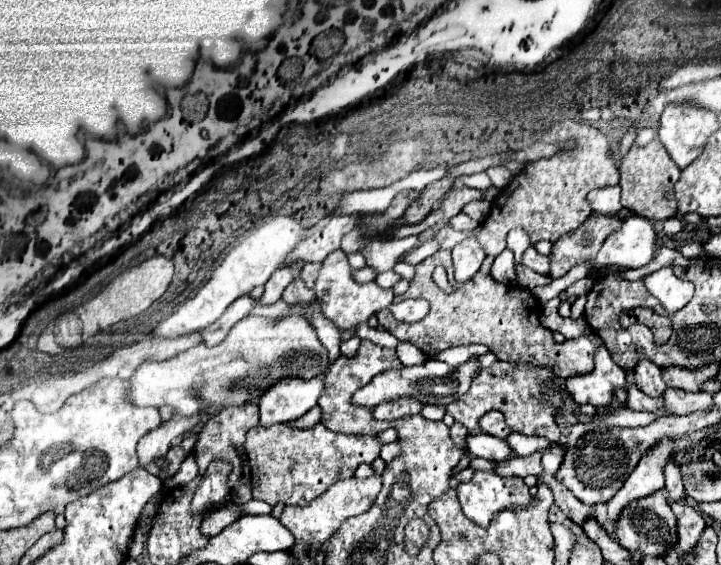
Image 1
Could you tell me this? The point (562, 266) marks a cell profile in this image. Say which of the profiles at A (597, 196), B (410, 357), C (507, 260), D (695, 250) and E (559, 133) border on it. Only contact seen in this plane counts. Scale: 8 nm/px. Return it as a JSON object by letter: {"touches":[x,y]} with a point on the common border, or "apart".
{"A":{"touches":[603,215]},"B":"apart","C":"apart","D":"apart","E":{"touches":[574,229]}}

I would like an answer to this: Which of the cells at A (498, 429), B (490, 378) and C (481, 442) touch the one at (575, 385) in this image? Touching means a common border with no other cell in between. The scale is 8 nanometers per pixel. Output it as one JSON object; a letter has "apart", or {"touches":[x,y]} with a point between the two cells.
{"A":"apart","B":{"touches":[565,387]},"C":"apart"}

